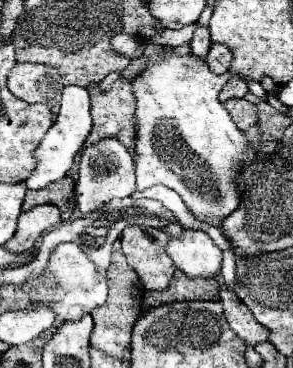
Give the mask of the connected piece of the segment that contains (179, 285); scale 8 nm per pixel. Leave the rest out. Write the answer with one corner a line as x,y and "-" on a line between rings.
175,270
171,284
159,292
145,292
143,310
151,310
157,304
169,302
193,302
193,300
219,300
219,280
217,278
189,278

